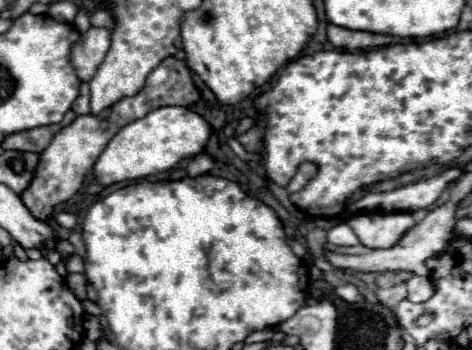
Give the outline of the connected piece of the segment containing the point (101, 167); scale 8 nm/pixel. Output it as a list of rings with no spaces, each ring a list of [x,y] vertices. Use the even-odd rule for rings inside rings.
[[[160,107],[122,127],[94,163],[92,173],[102,187],[158,175],[176,167],[182,159],[190,159],[200,153],[206,147],[208,137],[210,127],[198,113],[188,107]]]

